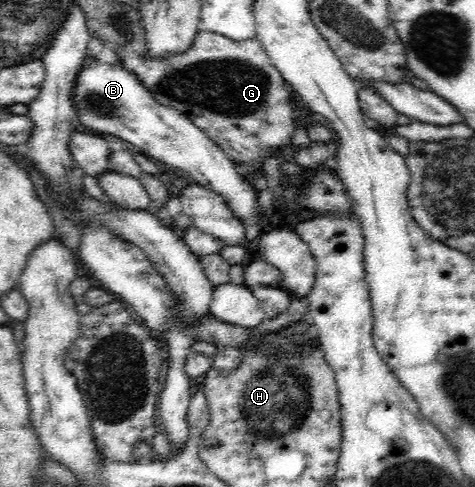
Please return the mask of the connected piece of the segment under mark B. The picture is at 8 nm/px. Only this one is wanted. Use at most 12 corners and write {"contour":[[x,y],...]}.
{"contour":[[87,55],[73,86],[81,126],[187,170],[237,219],[258,192],[179,111],[123,64]]}

